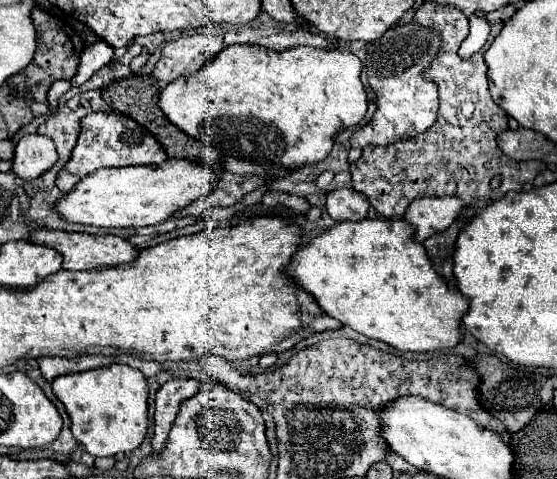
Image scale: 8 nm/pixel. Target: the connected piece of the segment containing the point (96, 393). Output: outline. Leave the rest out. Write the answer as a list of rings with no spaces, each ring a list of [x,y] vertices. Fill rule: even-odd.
[[[114,363],[100,369],[62,375],[52,381],[52,391],[70,415],[76,441],[92,457],[114,457],[142,443],[148,429],[148,385],[138,369]]]

